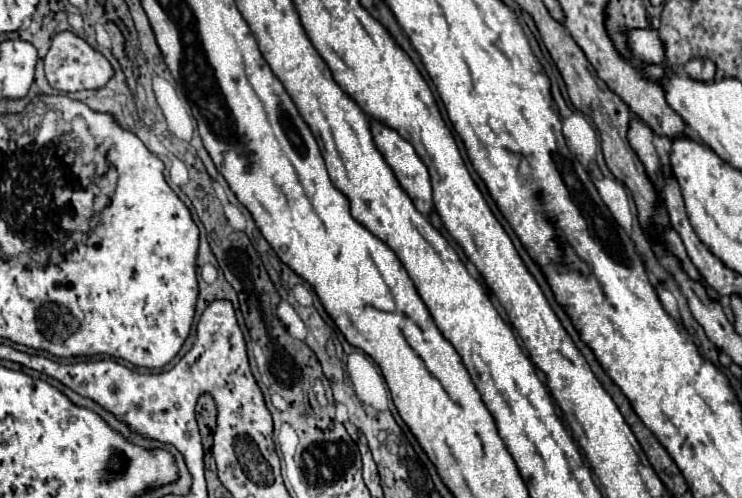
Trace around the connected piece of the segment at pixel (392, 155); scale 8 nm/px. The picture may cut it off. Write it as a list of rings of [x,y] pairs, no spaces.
[[[372,121],[372,135],[378,151],[392,167],[402,189],[410,195],[416,209],[424,217],[428,217],[434,209],[430,177],[426,165],[420,161],[414,147],[406,139],[402,139],[394,129],[384,127],[380,121]]]

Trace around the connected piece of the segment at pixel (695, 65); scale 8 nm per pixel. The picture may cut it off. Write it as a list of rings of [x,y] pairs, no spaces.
[[[692,59],[684,67],[684,73],[690,79],[702,81],[702,83],[710,83],[714,79],[714,71],[716,71],[716,67],[714,67],[714,63],[710,59]]]

